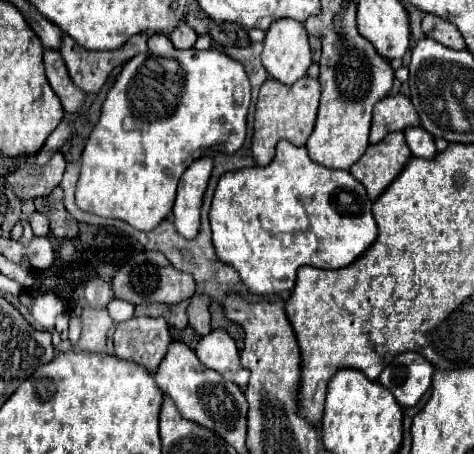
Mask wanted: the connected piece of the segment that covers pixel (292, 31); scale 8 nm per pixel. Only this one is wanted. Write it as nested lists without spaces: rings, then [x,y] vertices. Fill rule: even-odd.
[[[276,19],[266,31],[262,65],[272,79],[292,85],[306,75],[312,63],[308,33],[302,23],[292,19]]]

